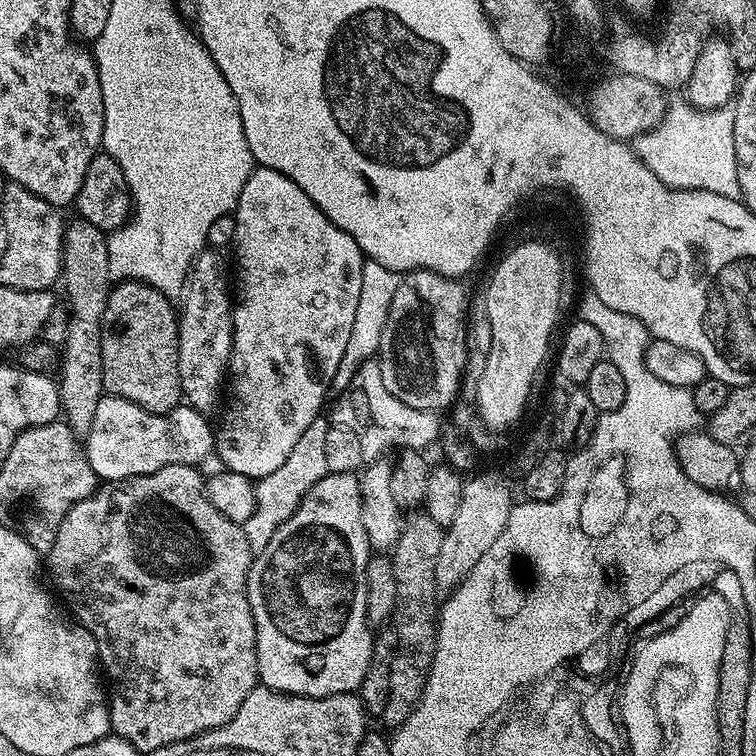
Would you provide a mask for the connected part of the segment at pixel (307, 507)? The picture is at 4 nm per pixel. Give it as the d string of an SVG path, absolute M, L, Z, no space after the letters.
M328 472L321 480L314 482L312 489L301 498L300 504L274 530L273 537L266 548L255 553L248 571L248 601L256 623L256 653L258 654L258 680L265 688L273 688L275 692L285 692L288 696L309 696L322 698L343 692L355 693L359 689L362 678L366 678L366 670L370 666L372 653L373 629L366 616L366 566L370 549L366 538L366 526L362 526L362 494L359 479L351 472Z

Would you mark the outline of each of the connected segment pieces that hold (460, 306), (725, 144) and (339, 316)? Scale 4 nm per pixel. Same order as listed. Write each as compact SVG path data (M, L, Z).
M418 268L414 272L403 273L398 290L394 290L394 302L390 302L390 314L382 330L378 361L387 390L418 410L447 409L457 399L462 387L470 345L466 331L469 297L466 292L464 296L464 288L460 284L463 283L459 279Z
M688 102L667 109L663 120L634 141L636 156L670 188L701 188L740 200L738 162L734 154L734 111L722 107L704 111Z
M253 167L250 178L246 178L246 186L242 186L242 194L236 200L234 209L236 218L236 229L231 247L236 248L236 264L234 260L234 300L232 310L232 353L228 359L228 371L226 392L228 396L223 401L224 413L220 416L220 428L214 432L214 452L225 469L229 472L237 472L243 476L248 476L252 481L257 482L264 476L270 475L278 466L286 462L290 455L290 450L297 445L298 438L305 433L317 417L321 415L324 400L328 396L328 383L334 378L334 370L338 370L338 362L342 362L342 354L346 354L346 342L350 342L350 329L354 326L354 310L358 310L358 297L362 291L362 266L365 262L364 251L346 234L346 230L338 230L322 210L313 200L286 174L278 174L278 170L269 168Z

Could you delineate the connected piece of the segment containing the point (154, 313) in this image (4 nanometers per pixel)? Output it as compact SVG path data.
M121 280L108 293L108 301L106 302L106 310L104 317L100 323L100 337L102 338L102 382L104 383L104 391L110 396L121 396L130 402L134 402L138 406L142 406L151 412L159 412L167 414L171 408L177 407L181 403L182 393L180 390L180 379L178 378L178 312L170 301L164 297L165 293L159 288L150 286L141 280Z

